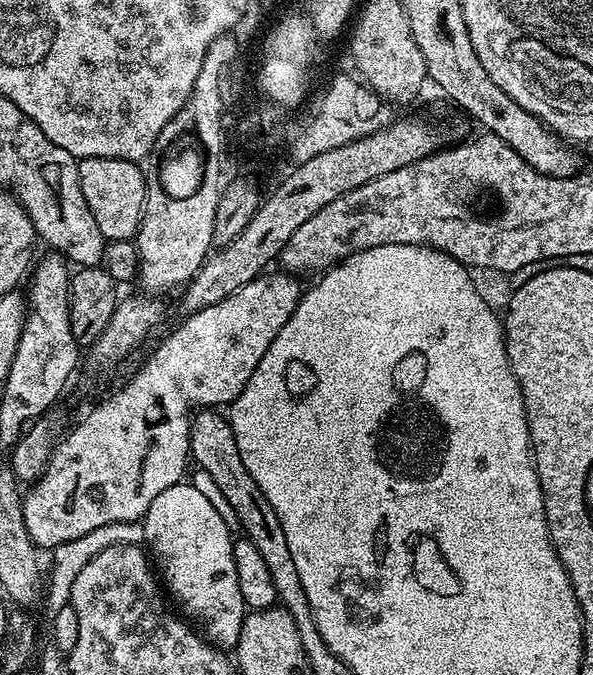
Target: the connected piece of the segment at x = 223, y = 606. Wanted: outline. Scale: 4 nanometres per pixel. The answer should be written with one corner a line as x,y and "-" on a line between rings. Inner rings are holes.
181,482
162,490
162,494
150,502
148,512
144,515
142,540
158,569
163,587
168,587
173,598
180,603
179,611
199,629
208,643
215,644
221,650
235,649
246,609
242,590
238,590
238,570
234,570
234,532
222,522
222,517
214,510
213,504
190,482

